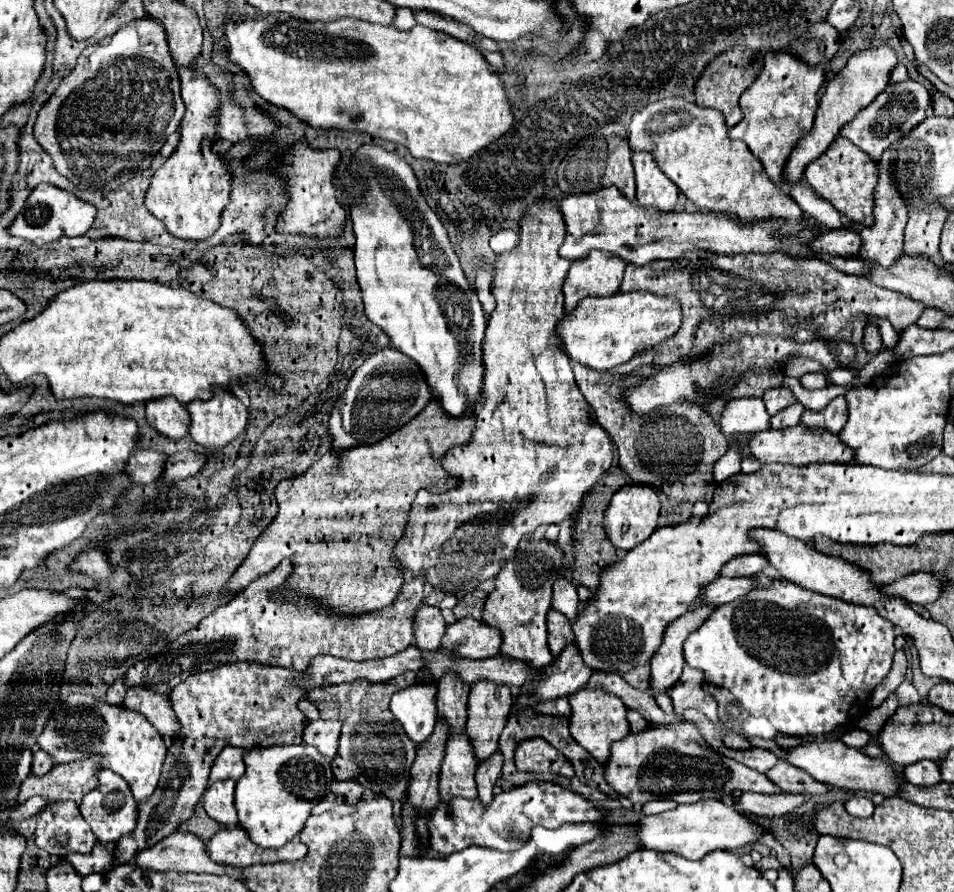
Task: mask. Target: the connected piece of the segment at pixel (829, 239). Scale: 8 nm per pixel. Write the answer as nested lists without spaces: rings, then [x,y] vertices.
[[[848,227],[842,231],[830,231],[830,233],[822,233],[818,239],[814,239],[810,245],[810,249],[814,249],[816,253],[830,253],[830,255],[856,255],[860,249],[860,235],[856,229]]]

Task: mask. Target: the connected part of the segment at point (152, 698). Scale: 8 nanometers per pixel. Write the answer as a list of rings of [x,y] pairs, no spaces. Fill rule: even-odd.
[[[134,687],[126,695],[126,707],[132,711],[140,711],[152,723],[152,727],[156,727],[156,731],[160,731],[160,735],[164,735],[172,741],[182,739],[180,721],[176,719],[168,697],[152,693],[146,687]]]

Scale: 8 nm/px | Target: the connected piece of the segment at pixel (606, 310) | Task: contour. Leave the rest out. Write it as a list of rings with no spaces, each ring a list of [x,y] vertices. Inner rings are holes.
[[[618,291],[618,295],[610,297],[582,299],[580,307],[560,321],[558,335],[572,361],[604,371],[620,363],[628,363],[636,355],[642,355],[644,351],[672,337],[680,329],[680,323],[682,307],[678,299],[664,299],[648,291]]]

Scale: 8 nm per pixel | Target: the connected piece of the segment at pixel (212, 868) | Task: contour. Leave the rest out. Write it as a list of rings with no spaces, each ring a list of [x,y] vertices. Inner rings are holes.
[[[172,833],[164,837],[160,843],[138,851],[134,863],[152,871],[180,871],[180,873],[214,873],[214,875],[234,875],[240,869],[222,867],[214,863],[204,849],[204,841],[200,841],[192,833]]]

